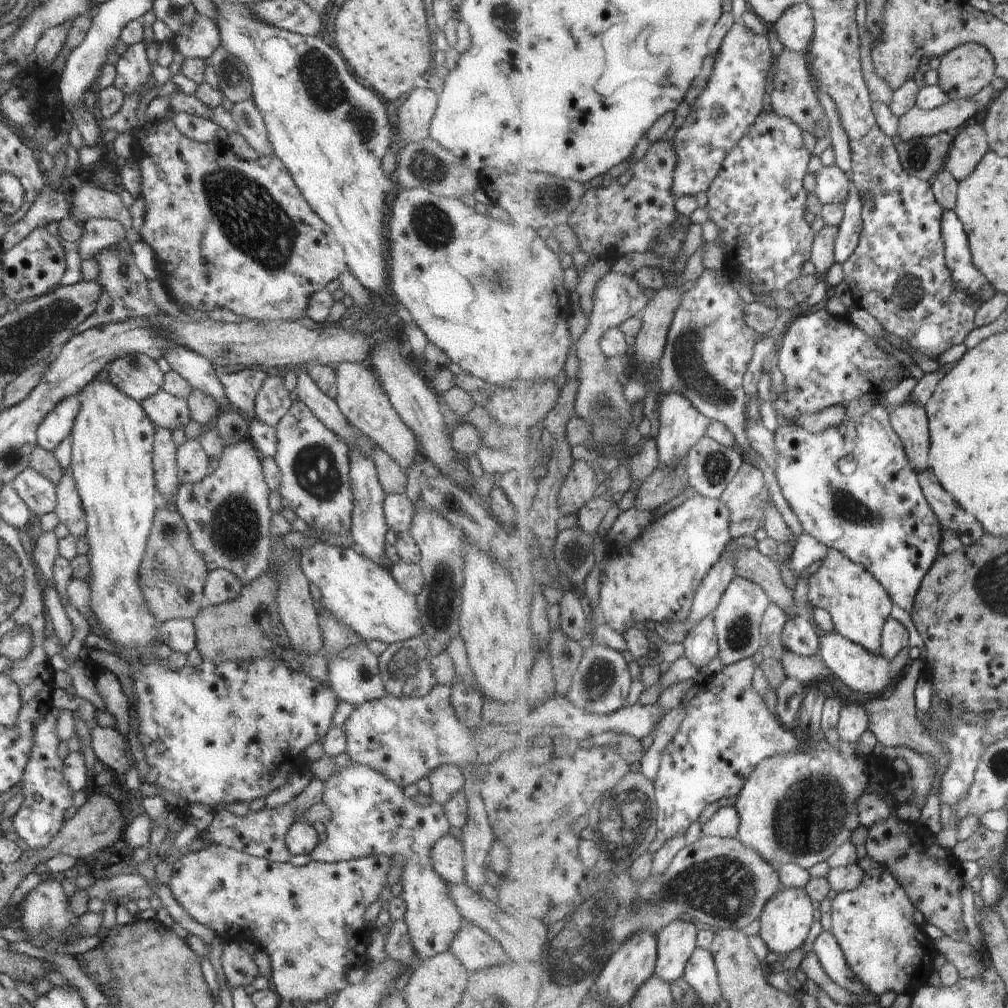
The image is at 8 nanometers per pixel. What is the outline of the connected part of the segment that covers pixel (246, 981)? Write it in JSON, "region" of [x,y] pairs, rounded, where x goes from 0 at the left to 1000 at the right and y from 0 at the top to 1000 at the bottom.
{"region":[[[228,935],[221,937],[219,948],[224,974],[231,979],[244,979],[250,976],[252,970],[264,967],[264,959],[255,958],[252,949],[248,948],[238,937]]]}

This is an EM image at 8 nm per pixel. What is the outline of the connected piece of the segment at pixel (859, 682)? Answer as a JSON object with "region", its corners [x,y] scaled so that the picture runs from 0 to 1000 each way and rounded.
{"region":[[[831,626],[815,631],[815,643],[813,652],[817,652],[819,659],[827,665],[827,669],[834,673],[842,682],[851,686],[853,688],[872,688],[878,687],[888,674],[883,671],[884,654],[876,649],[866,649],[858,641],[839,633]]]}

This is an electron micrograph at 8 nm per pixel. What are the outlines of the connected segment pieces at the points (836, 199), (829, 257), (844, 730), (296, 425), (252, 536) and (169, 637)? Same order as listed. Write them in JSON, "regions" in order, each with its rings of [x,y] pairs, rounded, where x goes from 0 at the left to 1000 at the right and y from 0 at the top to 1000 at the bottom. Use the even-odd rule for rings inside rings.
{"regions":[[[[830,164],[817,165],[811,174],[811,194],[813,198],[821,201],[839,201],[845,192],[846,179],[841,171]]],[[[818,223],[811,231],[805,260],[810,265],[810,272],[814,276],[821,274],[823,266],[829,262],[829,240],[831,240],[833,226],[834,224]]],[[[855,697],[839,698],[835,704],[830,726],[833,733],[843,738],[851,738],[855,730],[863,723],[863,710]]],[[[298,396],[289,400],[284,413],[278,416],[273,426],[272,456],[279,470],[279,502],[287,504],[313,526],[321,526],[323,530],[331,532],[348,530],[351,499],[346,471],[346,444],[343,438],[317,419]]],[[[244,435],[236,440],[221,442],[211,470],[195,479],[178,481],[173,502],[183,515],[192,546],[198,550],[207,566],[222,564],[230,567],[242,580],[262,569],[271,543],[266,527],[271,511],[266,501],[266,490],[259,453],[252,440]]],[[[171,613],[155,621],[157,634],[170,645],[187,649],[194,644],[194,627],[189,615]]]]}

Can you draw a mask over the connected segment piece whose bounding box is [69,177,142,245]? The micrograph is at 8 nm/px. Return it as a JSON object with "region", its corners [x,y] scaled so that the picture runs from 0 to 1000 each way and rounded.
{"region":[[[81,176],[81,183],[68,190],[70,198],[70,214],[78,220],[89,217],[117,218],[123,228],[125,237],[130,243],[141,238],[140,232],[131,224],[129,208],[125,206],[117,194],[116,188],[95,185]]]}

